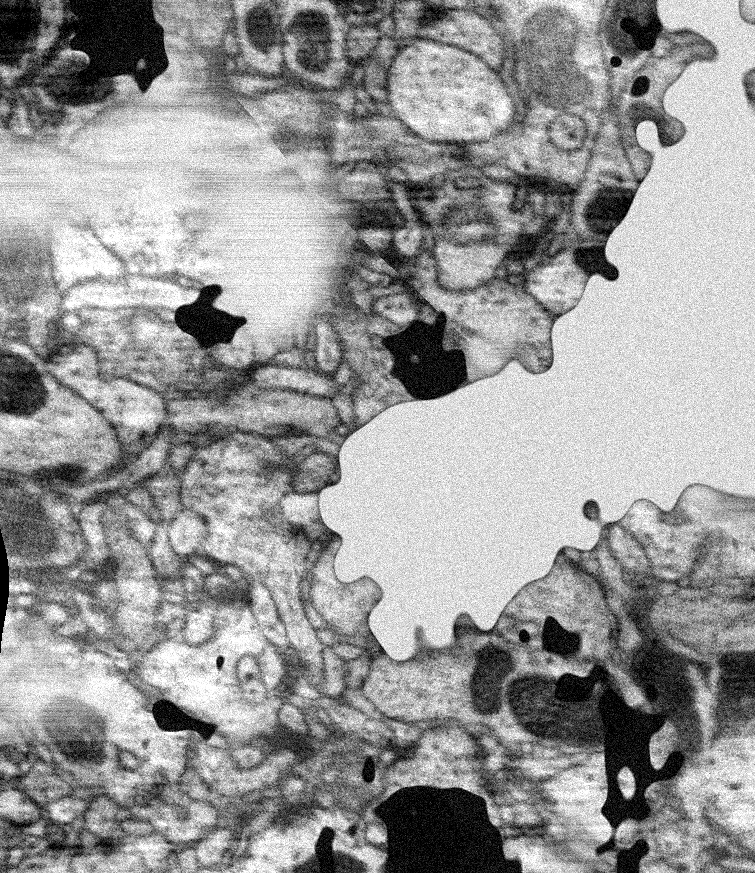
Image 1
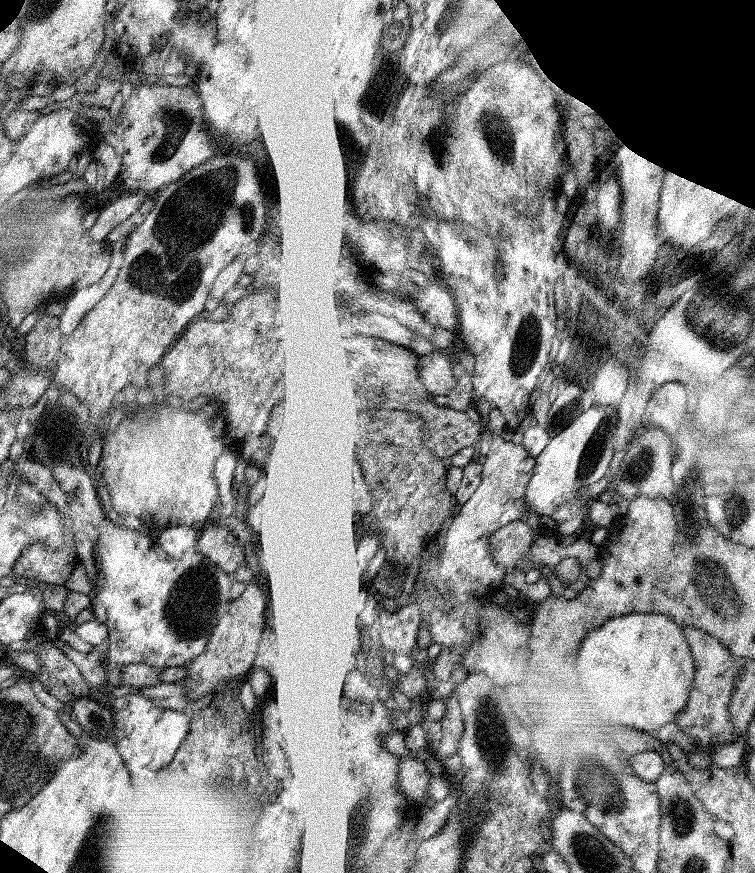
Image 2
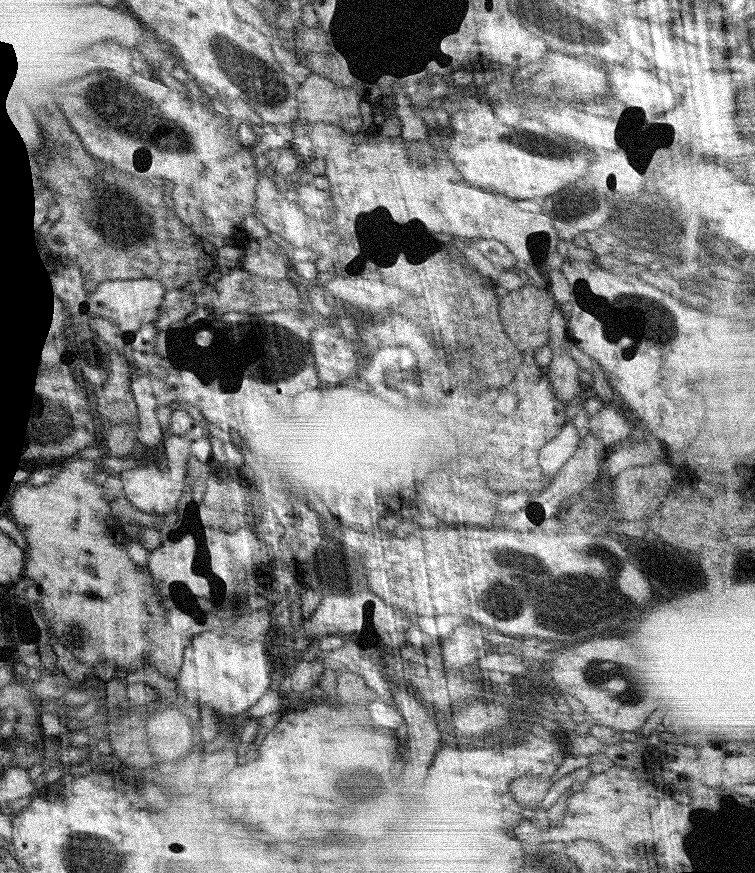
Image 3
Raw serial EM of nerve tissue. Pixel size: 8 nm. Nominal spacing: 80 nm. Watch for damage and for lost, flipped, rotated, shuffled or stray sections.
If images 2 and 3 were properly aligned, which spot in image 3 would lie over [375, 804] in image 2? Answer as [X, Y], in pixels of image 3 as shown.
[181, 129]

